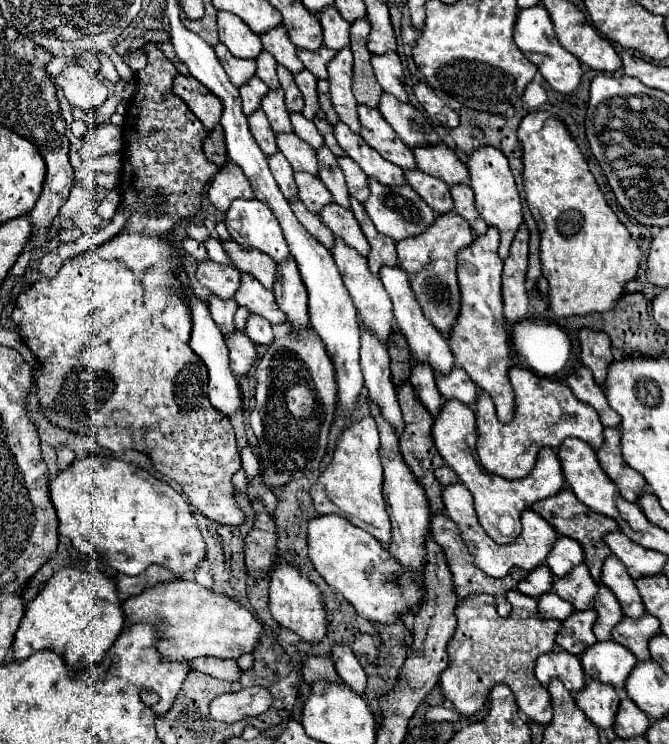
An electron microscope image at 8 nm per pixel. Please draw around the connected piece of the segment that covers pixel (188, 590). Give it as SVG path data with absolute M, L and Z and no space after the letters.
M185 579L159 583L151 589L145 589L137 597L129 597L123 601L123 611L131 623L159 625L161 621L167 621L167 627L161 629L163 637L157 645L159 653L167 659L239 659L245 653L253 653L255 645L259 645L261 637L265 635L263 625L249 609L237 601L231 601L223 593L215 593L195 581Z

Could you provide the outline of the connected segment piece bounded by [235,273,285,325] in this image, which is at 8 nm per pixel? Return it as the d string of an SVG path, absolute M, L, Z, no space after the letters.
M241 273L241 285L235 293L235 301L251 313L265 317L273 325L285 323L285 313L275 305L273 291L263 289L263 285L259 285L259 281L255 281L249 273Z

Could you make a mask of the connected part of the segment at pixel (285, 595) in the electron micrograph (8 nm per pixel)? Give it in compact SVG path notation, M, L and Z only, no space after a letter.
M281 563L275 573L271 575L271 589L269 589L269 613L273 619L299 635L305 643L319 643L327 633L327 621L325 621L325 609L321 603L319 589L307 581L303 575L299 575L291 565Z

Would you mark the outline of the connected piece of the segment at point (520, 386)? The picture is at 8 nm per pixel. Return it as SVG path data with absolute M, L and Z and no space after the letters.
M513 367L509 371L509 381L515 391L515 419L511 423L501 423L495 413L495 405L487 393L479 393L477 407L477 453L481 465L505 479L523 479L527 477L543 447L557 449L567 437L577 437L589 443L593 449L603 445L603 425L599 415L591 405L579 401L563 381L537 377L529 369Z

